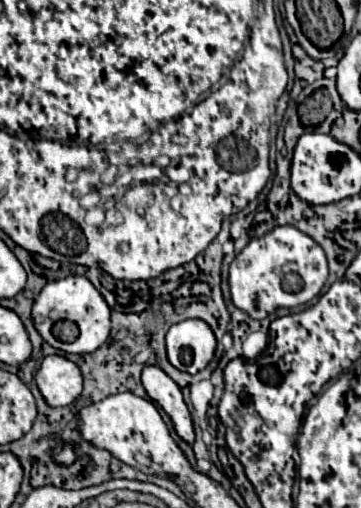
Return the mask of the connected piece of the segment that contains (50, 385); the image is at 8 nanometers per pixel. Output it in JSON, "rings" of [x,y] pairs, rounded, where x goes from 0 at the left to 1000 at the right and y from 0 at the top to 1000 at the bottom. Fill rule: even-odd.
{"rings":[[[172,699],[122,703],[100,734],[100,754],[144,801],[183,801],[227,774],[227,734],[216,719]]]}

